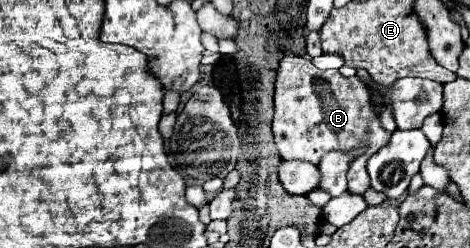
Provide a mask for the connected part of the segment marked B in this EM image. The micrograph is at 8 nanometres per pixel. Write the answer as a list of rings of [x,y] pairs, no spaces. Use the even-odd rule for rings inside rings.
[[[284,57],[280,61],[280,69],[278,69],[274,103],[276,103],[276,113],[274,113],[274,121],[272,121],[272,131],[274,131],[274,141],[278,145],[282,159],[310,161],[310,163],[318,165],[320,159],[330,151],[350,153],[350,151],[356,151],[360,147],[366,147],[366,151],[350,163],[348,191],[362,195],[370,187],[370,177],[366,175],[366,159],[370,159],[372,153],[376,153],[378,149],[382,149],[390,141],[390,133],[380,127],[380,121],[378,121],[374,107],[370,103],[370,89],[362,81],[358,81],[358,77],[346,79],[336,69],[320,71],[304,57]]]

